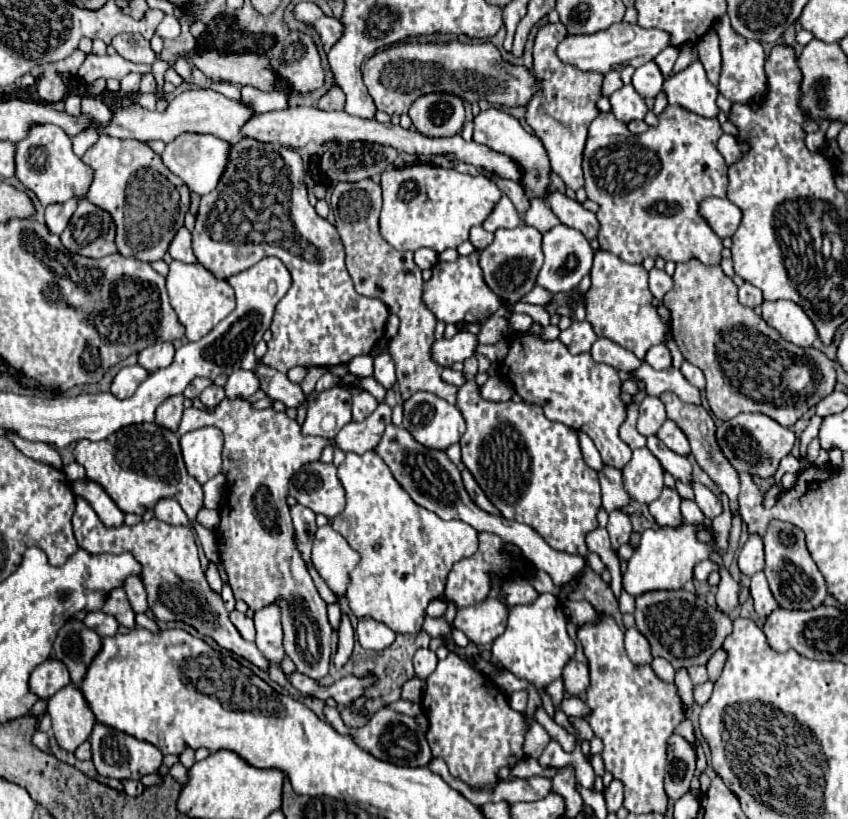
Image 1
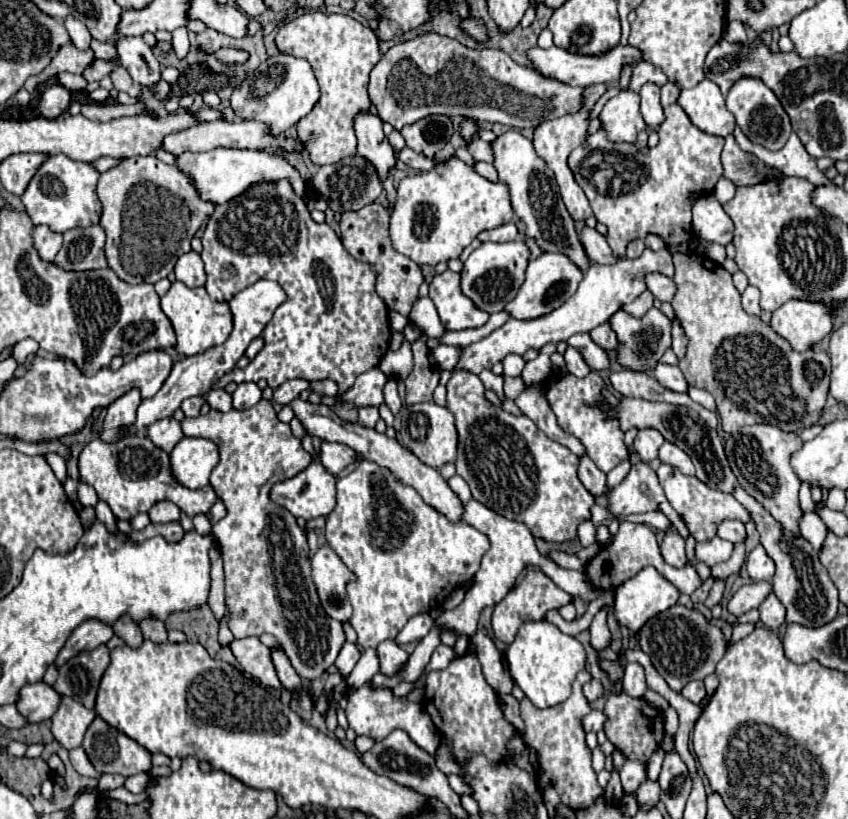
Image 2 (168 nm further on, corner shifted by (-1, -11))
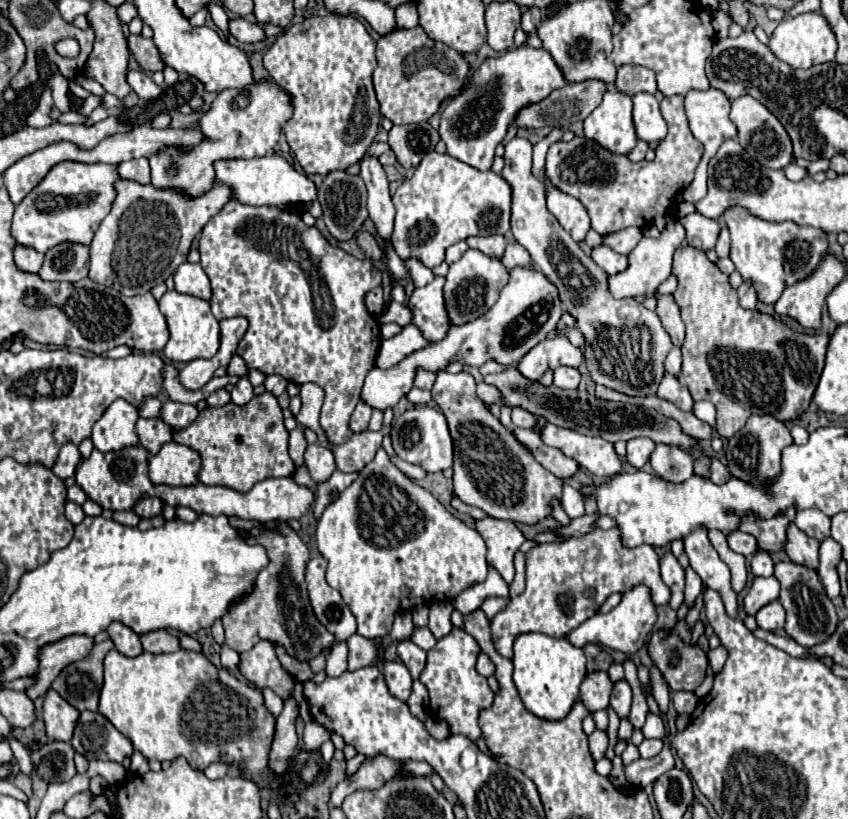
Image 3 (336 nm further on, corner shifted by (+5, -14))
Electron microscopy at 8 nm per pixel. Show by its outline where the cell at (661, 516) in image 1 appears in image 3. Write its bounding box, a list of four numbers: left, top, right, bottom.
[660,550,684,608]

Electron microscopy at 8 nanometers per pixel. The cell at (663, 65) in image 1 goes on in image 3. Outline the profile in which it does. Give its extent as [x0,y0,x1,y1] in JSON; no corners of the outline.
[616,66,656,96]

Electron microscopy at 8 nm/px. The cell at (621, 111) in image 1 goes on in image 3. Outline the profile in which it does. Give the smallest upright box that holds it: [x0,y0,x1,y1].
[584,90,638,154]

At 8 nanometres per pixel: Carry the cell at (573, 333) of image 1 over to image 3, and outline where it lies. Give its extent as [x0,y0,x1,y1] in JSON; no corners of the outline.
[554,366,580,390]

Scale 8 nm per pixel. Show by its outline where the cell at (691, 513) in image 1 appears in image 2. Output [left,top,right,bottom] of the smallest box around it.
[696,537,734,561]

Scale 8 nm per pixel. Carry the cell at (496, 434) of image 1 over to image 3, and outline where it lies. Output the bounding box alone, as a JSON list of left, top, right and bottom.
[432,370,564,526]

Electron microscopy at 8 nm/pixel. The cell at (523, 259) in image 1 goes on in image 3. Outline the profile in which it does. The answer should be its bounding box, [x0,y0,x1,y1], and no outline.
[444,248,510,324]

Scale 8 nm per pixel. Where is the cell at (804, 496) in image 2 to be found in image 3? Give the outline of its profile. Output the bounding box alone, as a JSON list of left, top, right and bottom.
[794,508,830,540]

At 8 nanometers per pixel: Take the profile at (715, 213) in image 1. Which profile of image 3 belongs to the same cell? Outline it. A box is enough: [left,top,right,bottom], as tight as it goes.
[680,212,720,250]

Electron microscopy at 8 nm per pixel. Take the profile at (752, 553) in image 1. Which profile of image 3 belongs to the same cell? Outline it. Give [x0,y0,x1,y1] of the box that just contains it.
[750,550,774,576]

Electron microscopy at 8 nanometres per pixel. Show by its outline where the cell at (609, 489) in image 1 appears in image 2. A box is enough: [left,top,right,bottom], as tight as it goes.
[578,455,608,495]

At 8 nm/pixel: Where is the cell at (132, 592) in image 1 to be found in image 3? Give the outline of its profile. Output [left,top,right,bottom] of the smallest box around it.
[140,630,180,654]

